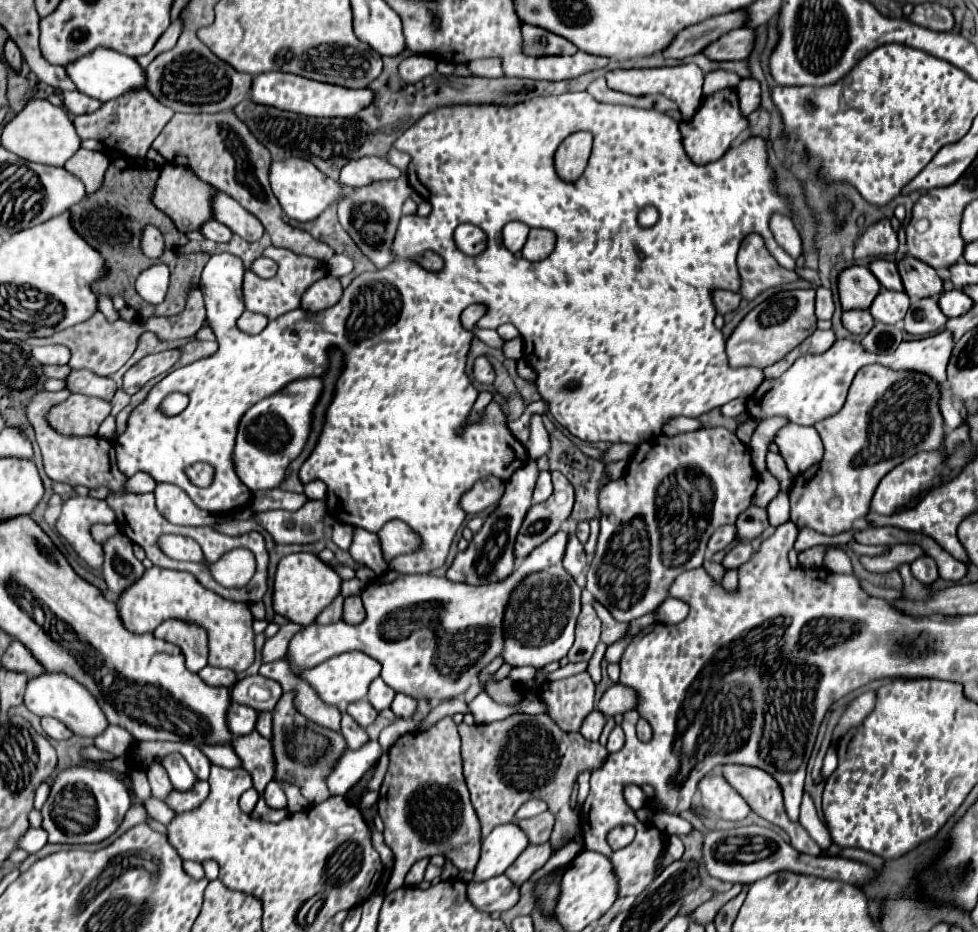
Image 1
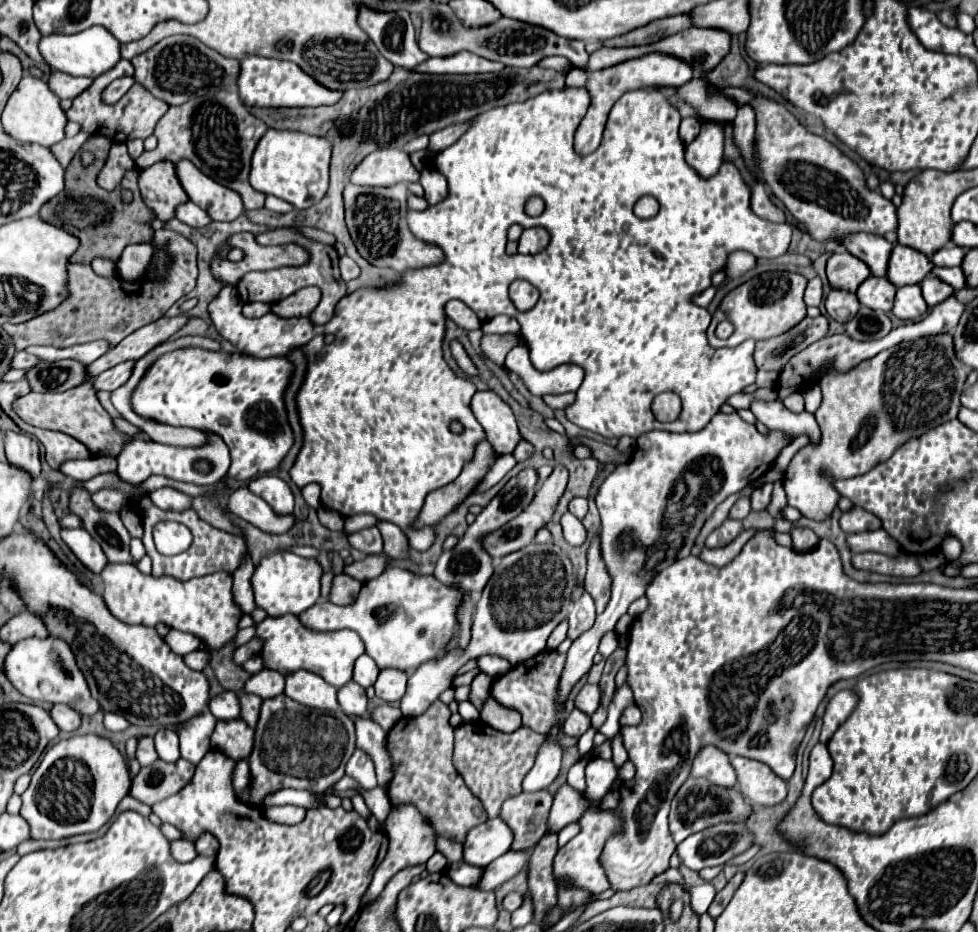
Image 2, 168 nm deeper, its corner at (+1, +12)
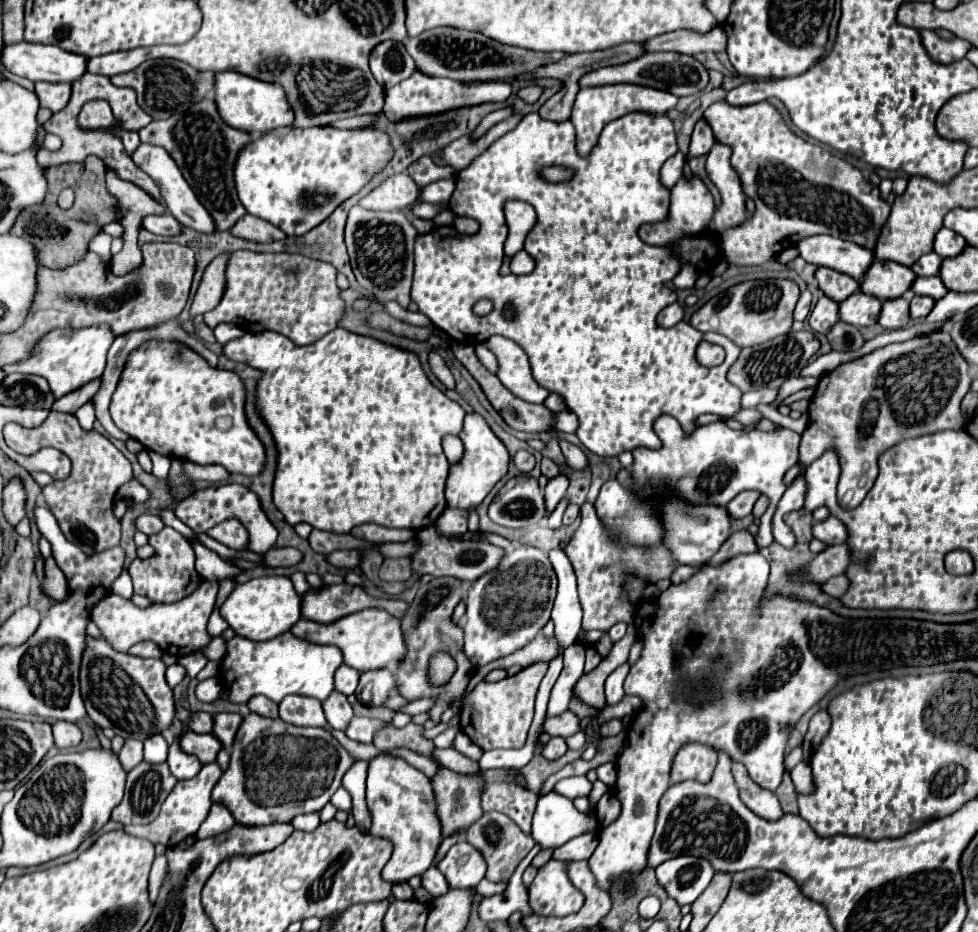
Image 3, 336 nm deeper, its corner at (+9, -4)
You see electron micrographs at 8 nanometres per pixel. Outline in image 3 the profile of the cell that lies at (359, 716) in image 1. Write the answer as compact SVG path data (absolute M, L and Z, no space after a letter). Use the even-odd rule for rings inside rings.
M332 692L332 696L324 702L324 714L326 714L328 724L334 730L342 730L342 732L348 728L352 716L354 716L352 706L346 700L346 696L340 696L338 692Z

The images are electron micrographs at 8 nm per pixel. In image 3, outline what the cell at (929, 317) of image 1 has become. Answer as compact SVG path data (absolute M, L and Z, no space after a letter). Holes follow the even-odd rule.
M894 298L894 300L886 300L882 304L882 312L880 312L880 320L878 324L886 330L898 330L904 328L910 322L910 312L908 312L908 302L904 298Z

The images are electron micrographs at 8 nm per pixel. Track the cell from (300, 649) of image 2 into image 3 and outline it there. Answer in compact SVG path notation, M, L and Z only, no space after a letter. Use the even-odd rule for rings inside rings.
M284 632L262 644L246 640L244 636L234 636L228 640L220 680L230 690L230 702L236 704L246 704L256 694L264 694L274 702L280 702L288 694L310 696L324 702L334 692L334 672L342 664L342 652L338 652L336 646L312 644L296 638L292 632Z

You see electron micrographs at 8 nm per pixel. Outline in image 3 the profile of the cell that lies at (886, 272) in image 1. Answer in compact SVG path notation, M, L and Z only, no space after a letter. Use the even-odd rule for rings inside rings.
M824 234L808 236L806 240L800 240L796 248L806 262L844 272L858 282L874 262L872 250L866 250L854 242L846 242Z

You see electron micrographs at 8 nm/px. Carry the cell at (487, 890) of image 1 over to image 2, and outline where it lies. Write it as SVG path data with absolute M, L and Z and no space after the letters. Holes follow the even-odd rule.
M464 860L448 862L446 868L444 868L444 872L458 886L476 886L478 880L480 880L480 876L482 876L482 868L474 868L472 864L466 864Z

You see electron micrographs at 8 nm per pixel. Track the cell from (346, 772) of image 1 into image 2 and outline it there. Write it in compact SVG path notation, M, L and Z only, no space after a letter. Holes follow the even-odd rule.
M356 748L354 756L348 760L346 774L352 776L352 778L356 778L366 790L376 788L376 774L374 774L374 768L372 768L372 760L360 748Z

